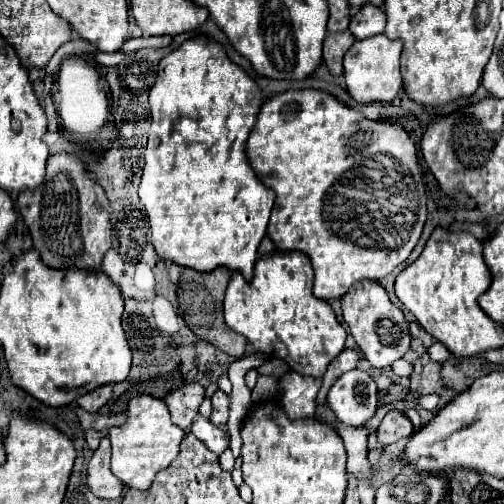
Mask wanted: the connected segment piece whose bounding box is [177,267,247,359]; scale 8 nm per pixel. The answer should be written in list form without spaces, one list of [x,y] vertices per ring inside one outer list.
[[[219,267],[211,273],[205,273],[205,275],[181,275],[181,281],[179,281],[179,309],[181,309],[181,315],[187,323],[187,327],[203,341],[215,345],[217,349],[241,359],[243,353],[245,353],[245,347],[247,347],[247,341],[243,335],[227,329],[225,321],[223,321],[223,297],[225,297],[225,289],[227,289],[227,283],[231,279],[231,271],[225,269],[225,267]]]

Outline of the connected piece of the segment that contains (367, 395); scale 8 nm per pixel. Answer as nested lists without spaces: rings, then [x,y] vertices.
[[[351,369],[333,383],[327,403],[341,423],[359,427],[375,415],[377,393],[377,383],[367,371]]]

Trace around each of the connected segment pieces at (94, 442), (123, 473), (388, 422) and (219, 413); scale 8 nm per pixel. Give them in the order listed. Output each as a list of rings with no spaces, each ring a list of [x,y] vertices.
[[[87,429],[87,431],[85,431],[85,439],[87,439],[89,449],[95,451],[95,449],[99,447],[99,441],[101,441],[105,435],[107,435],[107,429],[99,429],[99,431],[95,431],[95,429]]]
[[[137,395],[127,405],[127,421],[121,427],[109,429],[109,439],[113,445],[111,469],[115,477],[133,489],[147,491],[155,479],[155,475],[171,465],[171,461],[179,453],[179,445],[185,431],[171,423],[167,405],[161,399],[151,395]]]
[[[389,411],[385,415],[385,419],[381,421],[381,425],[377,427],[377,439],[379,439],[379,443],[389,445],[389,443],[395,443],[395,441],[399,441],[403,437],[413,435],[413,431],[415,429],[413,429],[411,421],[403,413]]]
[[[219,389],[219,391],[215,391],[211,401],[213,401],[211,423],[213,425],[225,425],[227,419],[229,419],[229,399],[227,399],[227,395]]]

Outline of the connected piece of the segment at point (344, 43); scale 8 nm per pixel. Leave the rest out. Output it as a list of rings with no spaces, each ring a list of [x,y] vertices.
[[[339,31],[339,33],[327,33],[325,45],[323,45],[323,61],[329,67],[333,75],[343,73],[343,55],[347,49],[355,43],[355,37],[351,31]]]

